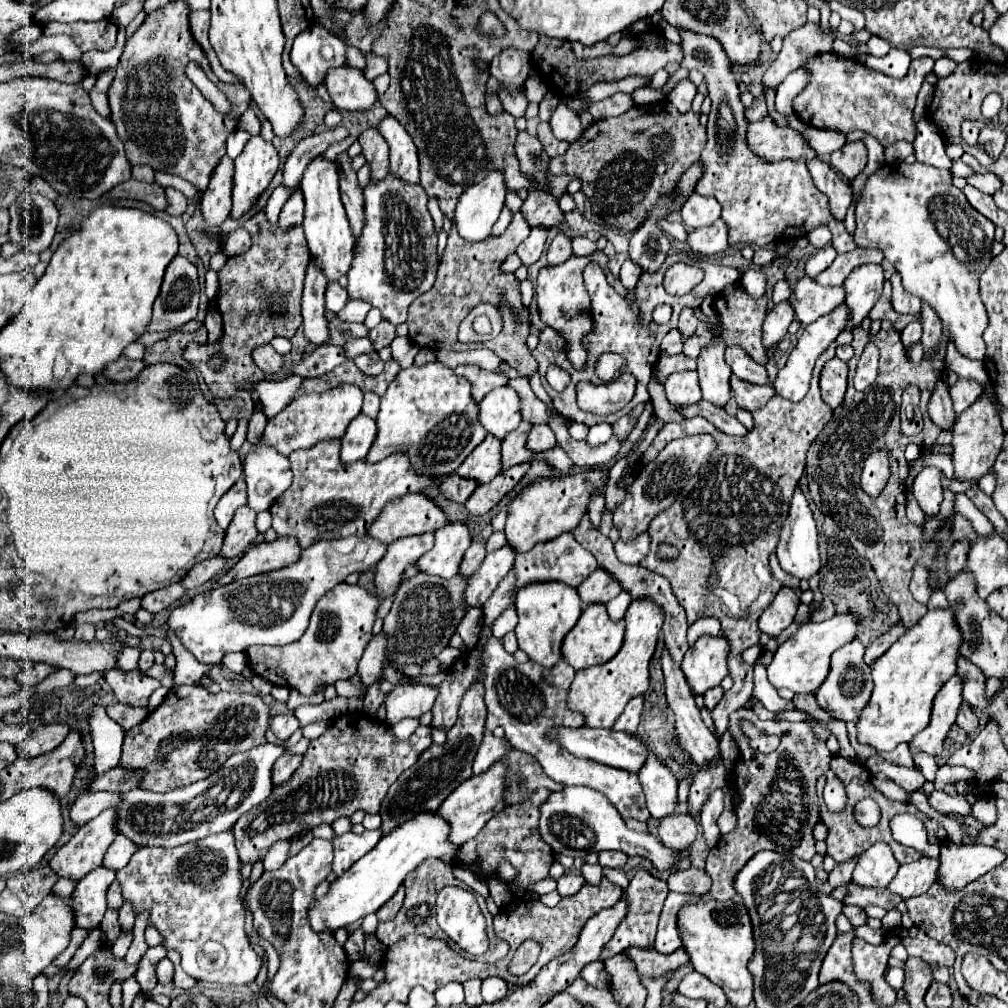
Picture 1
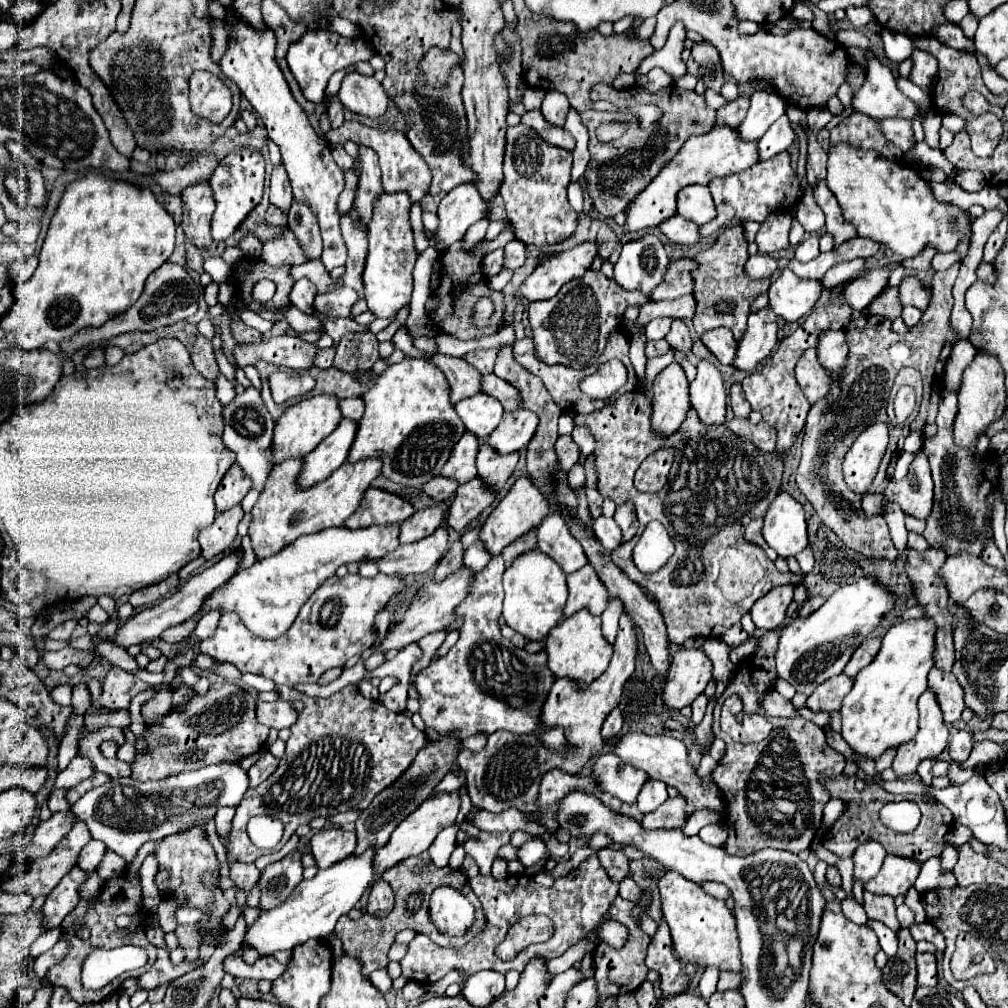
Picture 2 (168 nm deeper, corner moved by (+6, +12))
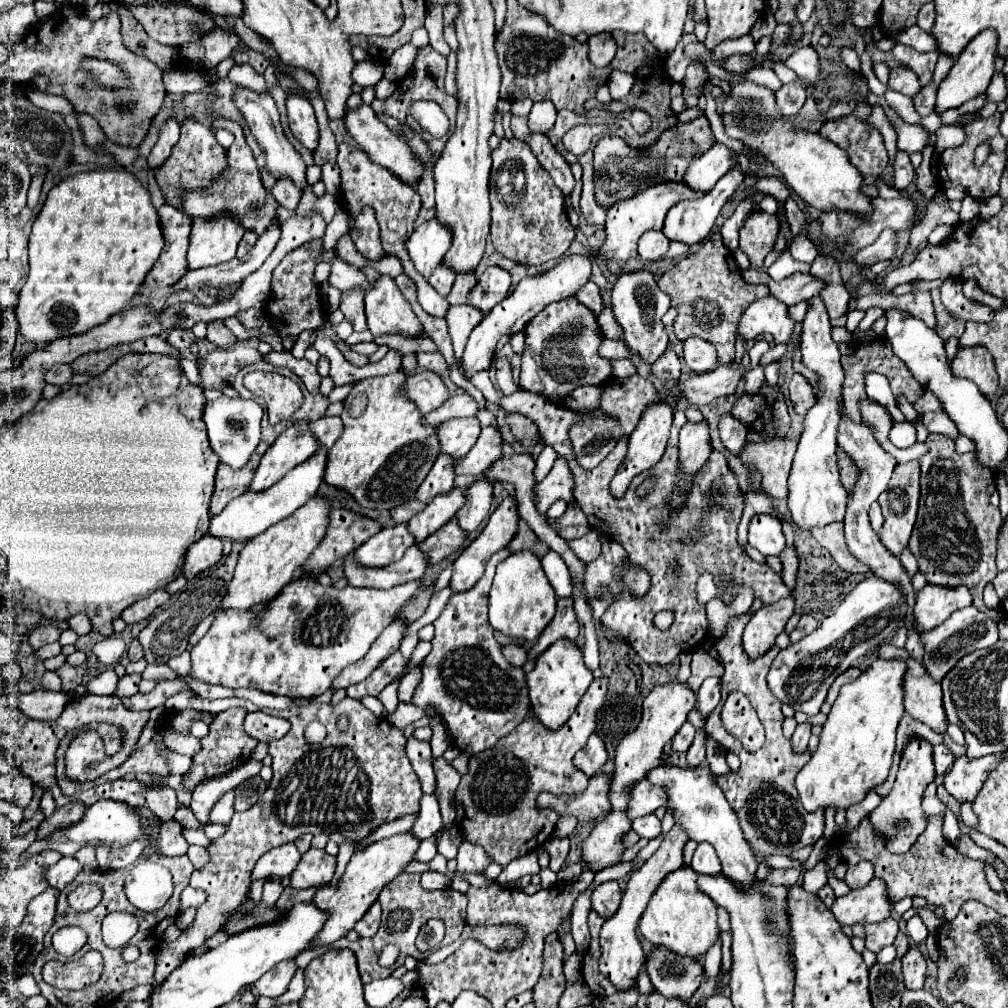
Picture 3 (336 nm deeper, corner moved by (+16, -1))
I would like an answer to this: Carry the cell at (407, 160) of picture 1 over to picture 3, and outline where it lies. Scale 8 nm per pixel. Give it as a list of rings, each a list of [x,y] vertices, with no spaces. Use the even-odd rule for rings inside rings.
[[[346,142],[338,144],[338,166],[340,166],[340,172],[342,172],[340,198],[344,200],[344,208],[348,210],[348,214],[354,216],[356,212],[360,212],[360,208],[364,204],[368,204],[368,206],[372,206],[376,210],[384,252],[398,256],[402,260],[402,264],[404,264],[404,272],[420,288],[420,282],[426,282],[426,280],[424,280],[424,276],[420,276],[420,272],[414,270],[414,264],[412,264],[412,260],[408,256],[408,250],[406,250],[406,242],[408,242],[408,238],[410,238],[410,234],[414,230],[414,220],[416,220],[418,210],[420,210],[420,194],[418,194],[418,190],[414,186],[402,182],[388,168],[372,162],[370,156],[364,150],[350,148],[350,144],[346,144]]]

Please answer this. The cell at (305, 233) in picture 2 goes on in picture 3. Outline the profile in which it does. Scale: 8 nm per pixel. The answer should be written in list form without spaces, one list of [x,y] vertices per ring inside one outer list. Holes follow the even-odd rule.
[[[290,180],[276,182],[274,188],[272,188],[272,196],[278,200],[278,204],[288,208],[290,212],[294,212],[298,202],[300,202],[300,192],[296,192],[296,188],[294,188],[294,184]]]

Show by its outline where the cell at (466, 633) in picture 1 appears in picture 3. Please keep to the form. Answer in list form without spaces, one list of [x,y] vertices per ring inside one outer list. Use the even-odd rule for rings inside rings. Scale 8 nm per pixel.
[[[414,668],[412,672],[408,672],[408,674],[402,678],[400,688],[398,688],[398,698],[400,698],[402,702],[410,702],[416,686],[420,684],[420,672],[422,672],[420,668]]]

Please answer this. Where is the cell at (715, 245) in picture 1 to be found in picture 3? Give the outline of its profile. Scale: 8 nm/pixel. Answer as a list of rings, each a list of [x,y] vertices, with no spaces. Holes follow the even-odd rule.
[[[648,230],[642,234],[638,244],[638,254],[644,260],[660,260],[666,256],[670,248],[670,240],[660,230]]]

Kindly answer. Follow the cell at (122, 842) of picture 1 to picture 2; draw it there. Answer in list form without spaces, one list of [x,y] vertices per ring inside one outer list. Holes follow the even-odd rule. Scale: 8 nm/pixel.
[[[92,839],[90,843],[86,843],[86,847],[82,847],[82,851],[80,851],[80,855],[78,855],[78,865],[76,865],[76,867],[82,867],[82,871],[86,871],[86,873],[96,871],[98,863],[100,863],[102,857],[104,857],[104,851],[106,851],[104,843]]]

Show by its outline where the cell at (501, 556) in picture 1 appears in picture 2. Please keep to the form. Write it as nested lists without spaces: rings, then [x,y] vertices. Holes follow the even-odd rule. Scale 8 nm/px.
[[[458,569],[456,573],[452,573],[448,579],[444,579],[442,583],[430,581],[426,585],[422,585],[416,595],[410,599],[408,609],[404,611],[404,615],[400,617],[400,621],[386,633],[386,637],[382,639],[382,643],[374,649],[376,653],[386,653],[390,649],[402,649],[412,641],[420,641],[424,635],[434,633],[444,629],[448,623],[454,621],[454,609],[456,605],[466,597],[468,587],[472,583],[472,575],[468,569]]]

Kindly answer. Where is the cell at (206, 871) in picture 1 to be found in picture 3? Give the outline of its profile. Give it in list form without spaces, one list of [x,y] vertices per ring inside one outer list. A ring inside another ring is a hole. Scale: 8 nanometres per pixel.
[[[294,962],[276,964],[276,968],[272,968],[272,972],[266,972],[260,980],[256,980],[256,992],[260,996],[272,996],[272,998],[284,994],[294,972],[296,972]]]

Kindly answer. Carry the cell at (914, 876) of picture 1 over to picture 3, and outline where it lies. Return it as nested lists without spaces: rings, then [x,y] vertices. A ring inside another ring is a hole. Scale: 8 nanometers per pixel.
[[[872,878],[866,888],[852,890],[850,894],[836,898],[832,904],[832,914],[840,924],[864,924],[880,922],[890,916],[890,896],[888,886],[880,878]]]

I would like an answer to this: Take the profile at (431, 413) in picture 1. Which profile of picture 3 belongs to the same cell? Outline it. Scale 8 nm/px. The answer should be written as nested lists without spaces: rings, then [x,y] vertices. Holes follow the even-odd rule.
[[[404,372],[360,380],[344,400],[344,432],[328,450],[324,480],[332,486],[348,490],[360,506],[374,510],[392,510],[414,498],[416,490],[430,472],[440,442],[436,428],[426,422],[418,406],[404,394]],[[360,398],[366,400],[358,416],[350,416],[350,408]]]

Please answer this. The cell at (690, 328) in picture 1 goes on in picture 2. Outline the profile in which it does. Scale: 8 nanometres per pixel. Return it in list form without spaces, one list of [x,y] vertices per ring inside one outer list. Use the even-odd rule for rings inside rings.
[[[674,319],[672,329],[670,329],[670,333],[666,335],[666,341],[670,343],[670,347],[674,347],[674,349],[678,349],[678,351],[682,351],[682,353],[690,351],[692,339],[690,339],[690,331],[688,331],[688,327],[684,325],[682,319]]]

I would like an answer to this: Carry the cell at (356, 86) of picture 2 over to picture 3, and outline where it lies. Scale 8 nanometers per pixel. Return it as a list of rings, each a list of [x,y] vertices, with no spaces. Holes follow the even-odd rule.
[[[362,102],[358,108],[348,108],[346,116],[344,116],[344,124],[346,124],[346,130],[352,134],[352,138],[362,146],[362,150],[368,152],[368,156],[372,156],[372,160],[376,160],[376,164],[396,172],[400,176],[400,180],[404,180],[406,184],[416,184],[416,180],[420,178],[420,172],[422,172],[422,164],[414,162],[414,154],[410,152],[408,144],[398,134],[394,134],[384,122],[378,120],[378,116],[370,104]]]

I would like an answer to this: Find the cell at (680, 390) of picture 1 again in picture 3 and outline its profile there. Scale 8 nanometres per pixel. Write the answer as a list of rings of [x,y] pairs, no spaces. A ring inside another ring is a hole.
[[[654,402],[654,404],[650,404],[650,406],[644,408],[638,426],[636,426],[634,432],[630,434],[628,456],[626,456],[626,460],[622,462],[622,466],[618,468],[614,480],[610,482],[610,492],[612,492],[612,494],[624,496],[624,492],[626,492],[628,484],[632,482],[632,478],[634,478],[636,474],[644,472],[646,468],[654,466],[654,464],[662,458],[662,454],[664,454],[664,450],[666,450],[668,436],[670,436],[670,426],[672,426],[672,408],[670,408],[668,404],[664,404],[664,402]]]

